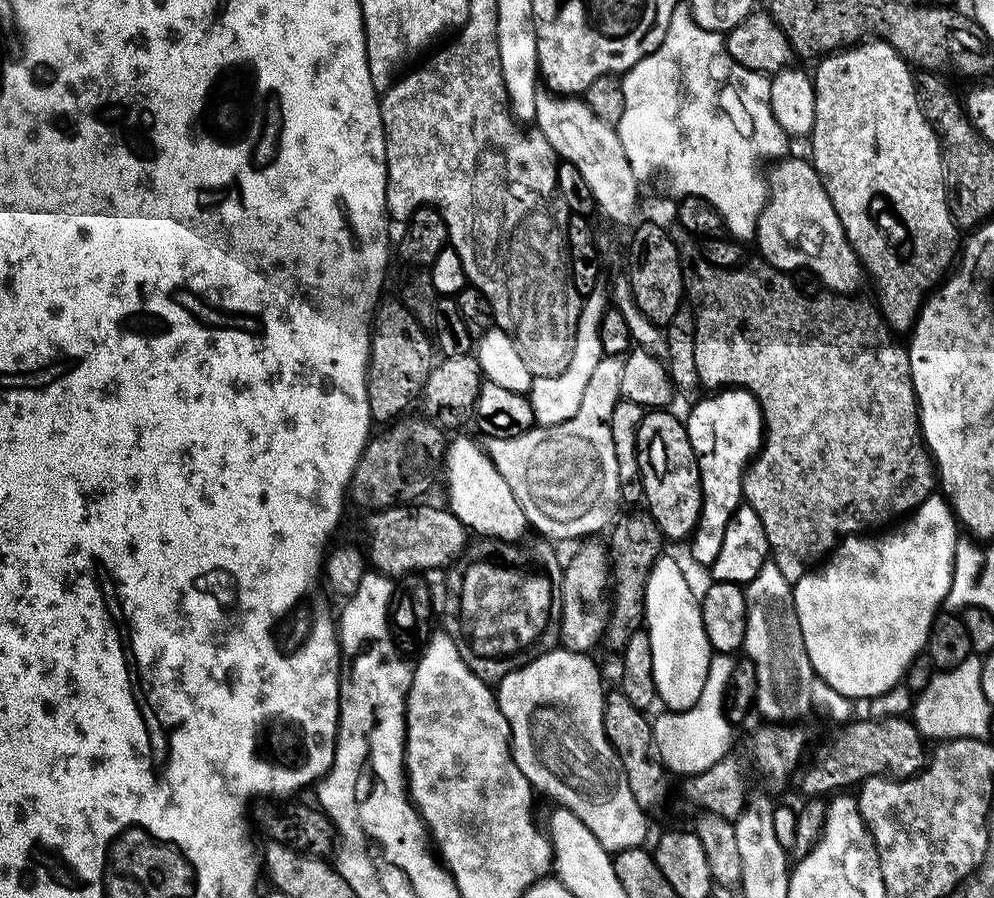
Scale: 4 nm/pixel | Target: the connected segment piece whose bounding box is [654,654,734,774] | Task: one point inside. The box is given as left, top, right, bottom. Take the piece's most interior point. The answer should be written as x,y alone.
691,741

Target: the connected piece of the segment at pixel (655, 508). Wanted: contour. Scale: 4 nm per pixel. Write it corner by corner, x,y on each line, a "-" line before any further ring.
648,410
637,426
636,456
641,474
643,503
648,504
647,515
656,524
665,541
687,541
700,517
702,492
699,466
694,449
687,437
685,421
672,410

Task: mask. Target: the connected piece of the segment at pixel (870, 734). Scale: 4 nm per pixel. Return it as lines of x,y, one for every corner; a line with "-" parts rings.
884,716
881,720
859,720
853,719
845,723
838,732
817,752
808,769
803,769
799,777
800,788
808,798
820,798
823,792
835,793
837,790
848,790
848,787
859,786
864,781
875,776
887,776
893,780
907,780
910,776
918,776
926,767
926,752
924,756
924,744
922,735
915,723
904,716

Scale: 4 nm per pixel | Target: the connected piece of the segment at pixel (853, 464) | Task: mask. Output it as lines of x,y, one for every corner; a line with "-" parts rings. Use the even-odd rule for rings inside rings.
676,222
676,223
673,223
673,227
672,227
672,226
671,226
671,227
669,227
669,228
668,228
668,229
667,229
667,231
668,231
668,234
669,234
669,236
670,236
670,238
671,238
671,239
672,239
672,240
673,240
673,242
674,242
674,246
675,246
675,247
676,247
676,248
677,248
677,254
679,254
679,255
680,255
680,266
681,266
681,278
683,278
683,280
684,280
684,288
683,288
683,295
684,295
684,296
685,296
685,297
686,297
686,300
687,300
687,303
688,303
688,304
689,304
689,305
692,305
692,306
694,306
694,311
695,311
695,314
696,314
696,337
695,337
695,338
694,338
694,366
698,366
698,378
699,378
699,379
700,379
700,383
701,383
701,385
703,385
703,387
704,387
704,388
705,388
705,389
708,389
708,388
710,388
710,389
708,389
708,390
721,390
721,389
744,389
744,390
745,390
745,391
747,391
747,392
751,392
751,393
752,393
752,394
753,394
753,395
754,395
754,396
755,396
755,397
756,397
756,400
757,400
757,402
758,402
758,403
759,403
759,404
760,404
760,408
761,408
761,414
762,414
762,416
763,416
763,445
762,445
762,447
761,447
761,449
760,449
760,451
759,451
759,452
758,452
758,453
757,453
757,454
756,454
756,455
755,455
755,457
754,457
754,459
753,459
753,460
752,460
752,461
751,461
751,463
749,463
749,464
748,464
748,466
747,466
747,469
746,469
746,471
745,471
745,473
744,473
744,477
743,477
743,499
744,499
744,500
745,500
745,501
746,501
746,503
748,503
748,505
750,505
750,506
751,506
751,507
752,507
752,509
753,509
753,510
754,510
754,514
758,514
758,518
759,518
759,519
760,519
760,521
761,521
761,522
762,522
762,530
766,530
766,542
767,542
767,543
768,543
768,550
769,550
769,553
770,553
770,562
771,562
771,563
772,563
772,564
773,564
773,565
774,565
774,566
778,566
778,571
779,571
779,572
781,572
781,574
782,574
782,578
786,578
786,579
787,579
787,580
789,580
789,582
795,582
795,581
798,581
798,580
801,580
801,578
802,578
802,577
804,577
804,576
805,576
805,575
806,575
806,573
807,573
807,572
808,572
808,571
809,571
809,570
812,570
812,569
815,569
815,568
816,568
816,567
817,567
817,565
819,565
819,564
820,564
820,563
821,563
821,561
823,561
823,560
824,560
824,559
825,559
825,557
827,557
827,556
828,556
828,555
829,555
829,553
831,553
831,552
832,552
832,551
833,551
833,549
835,549
835,547
836,547
836,545
837,545
837,544
839,544
839,543
840,543
840,541
841,541
841,539
842,539
842,538
847,538
847,537
849,537
849,536
851,536
851,535
853,535
853,534
864,534
864,533
867,533
867,532
868,532
868,531
869,531
869,530
876,530
876,529
879,529
879,528
880,528
880,527
881,527
881,526
884,526
884,525
880,525
880,526
879,526
879,524
884,524
884,523
886,523
886,522
887,522
887,520
892,520
892,519
894,519
894,518
895,518
895,516
900,516
900,515
901,515
901,516
900,516
900,517
903,517
903,516
904,516
904,515
905,515
905,514
908,514
908,513
911,513
911,512
912,512
912,511
913,511
913,510
914,510
914,509
915,509
915,508
916,508
916,507
918,507
918,506
919,506
919,505
920,505
920,504
921,504
921,502
922,502
922,501
924,501
924,500
925,500
925,498
927,498
927,496
930,496
930,495
933,495
933,492
934,492
934,489
935,489
935,488
936,488
936,487
937,487
937,484
938,484
938,481
937,481
937,479
936,479
936,469
935,469
935,467
934,467
934,465
933,465
933,462
932,462
932,458
931,458
931,456
929,456
929,455
928,455
928,447
927,447
927,446
925,446
925,445
924,445
924,435
922,435
922,434
921,434
921,432
920,432
920,413
919,413
919,411
918,411
918,409
917,409
917,406
916,406
916,392
915,392
915,391
914,391
914,389
912,389
912,375
911,375
911,374
910,374
910,366
909,366
909,365
908,365
908,353
907,353
907,351
905,351
905,349
904,349
904,348
903,348
903,347
900,347
900,348
896,348
896,344
895,344
895,342
894,342
894,341
892,341
892,336
893,336
893,333
892,333
892,332
891,332
891,331
889,331
889,329
888,329
888,328
887,328
887,327
884,327
884,326
882,326
882,324
881,324
881,321
880,321
880,320
879,320
879,319
877,319
877,320
878,320
878,321
876,321
876,320
875,320
875,318
874,318
874,317
872,317
872,312
871,312
871,310
870,310
870,309
868,309
868,308
863,308
863,306
862,306
862,305
860,305
860,304
859,304
859,302
858,302
858,301
856,301
856,300
852,300
852,299
856,299
856,298
849,298
849,297
848,297
848,296
847,296
847,295
844,295
844,294
824,294
824,295
826,295
826,296
803,296
803,294
802,294
802,293
800,293
800,292
799,292
799,290
798,290
798,289
796,289
796,284
795,284
795,282
794,282
794,281
792,281
792,280
791,280
791,278
793,278
793,277
792,277
792,276
791,276
791,275
788,275
788,274
785,274
785,273
784,273
784,272
783,272
783,271
780,271
780,270
778,270
778,269
776,269
776,268
772,268
772,267
771,267
771,265
769,265
769,264
768,264
768,263
765,263
765,262
757,262
757,263
758,263
758,264
748,264
748,265
746,265
746,264
747,264
747,263
745,263
745,264
744,264
744,265
743,265
743,266
737,266
737,267
734,267
734,268
716,268
716,267
714,267
714,265
712,265
712,264
710,264
710,263
709,263
709,262
708,262
708,260
707,260
707,258
706,258
706,257
704,257
704,255
702,255
702,254
701,254
701,252
700,252
700,244
699,244
699,243
697,243
697,241
696,241
696,240
695,240
695,239
694,239
694,237
693,237
693,236
691,236
691,235
690,235
690,234
689,234
689,232
688,232
688,231
687,231
687,230
686,230
686,229
685,229
685,228
683,228
683,226
681,226
681,225
680,225
680,224
679,224
679,223
678,223
678,222

